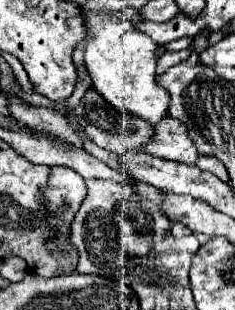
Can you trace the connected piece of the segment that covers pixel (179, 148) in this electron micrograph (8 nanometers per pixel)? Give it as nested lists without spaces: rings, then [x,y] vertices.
[[[166,115],[164,123],[156,127],[152,139],[136,151],[148,153],[154,157],[162,157],[168,161],[180,161],[186,165],[198,159],[198,151],[186,133],[186,127],[180,125],[176,119],[172,119],[170,115]]]

